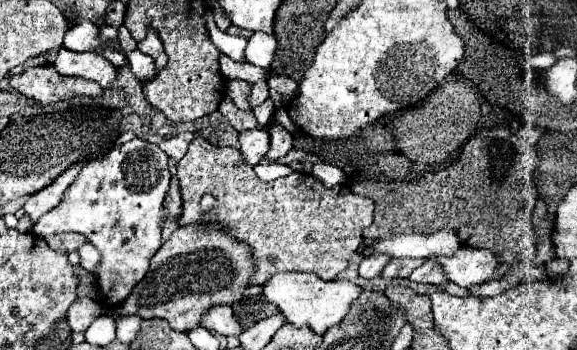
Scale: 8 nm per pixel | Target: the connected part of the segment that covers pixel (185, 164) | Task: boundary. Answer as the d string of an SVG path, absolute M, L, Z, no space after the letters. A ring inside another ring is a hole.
M196 138L190 144L186 156L178 162L176 170L182 194L180 226L216 224L216 228L222 230L226 236L248 244L256 266L254 276L250 276L250 284L264 284L270 276L278 272L312 272L322 280L334 280L348 266L350 256L362 246L362 230L368 228L374 220L374 202L350 192L350 188L344 184L326 188L318 178L304 172L292 172L274 182L264 182L254 174L252 166L246 166L240 150L228 146L212 146L202 138ZM204 194L216 198L216 206L206 214L200 210L200 198Z

